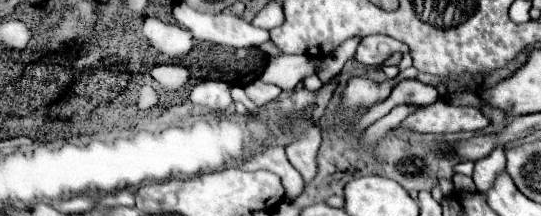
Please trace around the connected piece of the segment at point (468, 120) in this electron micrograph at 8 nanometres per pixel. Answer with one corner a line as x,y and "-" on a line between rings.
438,99
432,105
420,107
410,115
402,127
412,127
420,133
456,133
456,131
478,131
486,129
490,121
482,111
474,107
454,107
444,99

